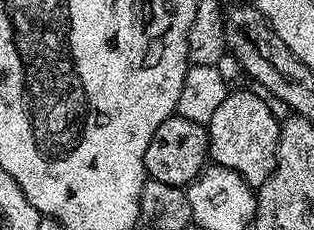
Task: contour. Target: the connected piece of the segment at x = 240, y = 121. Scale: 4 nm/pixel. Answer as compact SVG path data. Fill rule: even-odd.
M247 89L228 92L211 121L206 124L210 160L221 167L229 167L229 171L237 171L237 175L241 175L241 179L252 187L264 185L275 176L275 156L279 150L281 121L267 106L268 98L263 97Z

